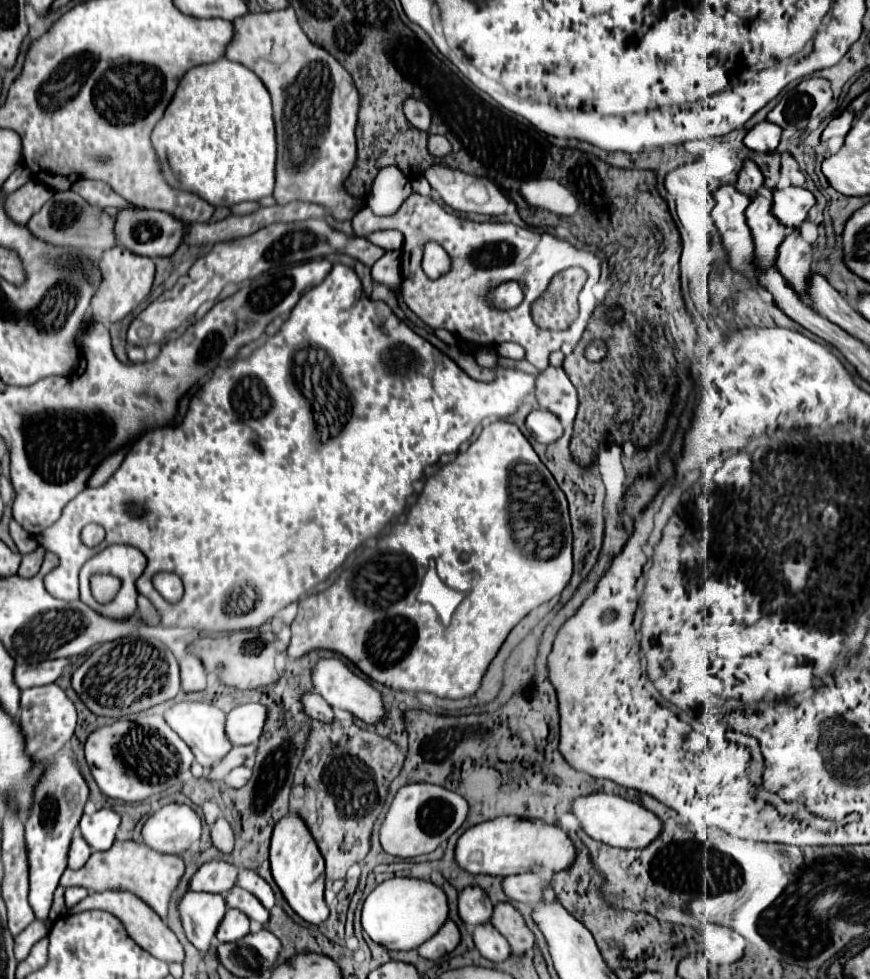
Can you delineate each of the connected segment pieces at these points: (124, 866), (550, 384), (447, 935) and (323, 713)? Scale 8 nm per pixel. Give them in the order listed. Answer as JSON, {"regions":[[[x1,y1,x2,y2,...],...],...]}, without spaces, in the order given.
{"regions":[[[116,841,110,851,94,851,82,869,66,869,60,885,62,887,84,887,88,891,98,889,130,889,142,901,146,901,160,919,168,921,168,905,176,893,184,875,184,861,176,855,154,853,146,845,136,845,132,841]],[[546,367,546,371,538,375,536,399,540,403,540,409,546,409,560,419,564,431,568,429,568,415,574,421,578,407,576,389,562,367]],[[446,921,434,937,430,937,428,941,424,941,418,947,418,953,424,959,438,959,438,957,450,953,458,945,458,941,460,941,458,927,452,921]],[[308,691,308,693,302,693,302,707,306,709,304,713,310,715,312,719,320,719,320,721,332,721,334,713,330,709,330,705,326,705,326,701,314,693,314,691]]]}

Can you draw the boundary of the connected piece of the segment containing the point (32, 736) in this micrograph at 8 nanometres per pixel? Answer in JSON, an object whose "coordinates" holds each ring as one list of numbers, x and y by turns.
{"coordinates":[[52,683,52,685,44,685,44,687,32,687,32,689,22,691,18,723,22,729,22,735,26,741,26,753,30,753,30,759,34,763,46,763,72,737,74,727,76,727,76,709,58,685]]}

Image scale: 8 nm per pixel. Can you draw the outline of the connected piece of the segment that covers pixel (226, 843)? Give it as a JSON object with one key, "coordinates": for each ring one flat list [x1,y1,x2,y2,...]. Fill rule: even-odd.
{"coordinates":[[218,817,216,823,212,825,212,843,222,853,230,853,234,849,234,833,230,823,224,817]]}

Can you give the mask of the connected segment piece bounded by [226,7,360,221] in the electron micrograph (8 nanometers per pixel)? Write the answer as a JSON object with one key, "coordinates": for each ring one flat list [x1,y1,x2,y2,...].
{"coordinates":[[292,7,270,13,250,13,250,17,242,17,242,21,234,21,236,37,226,49,226,59,238,61,250,71,254,71,262,83,266,85,272,105,274,105,274,121,276,121,276,137,278,137,278,163,276,163,276,187,274,197,280,205,290,201,306,201,318,203,330,211,336,221,350,219,354,215,354,197,344,191,344,179,356,161,356,123,360,111,360,95,354,87,350,73,322,47,314,45,306,33,302,31,298,17]]}

